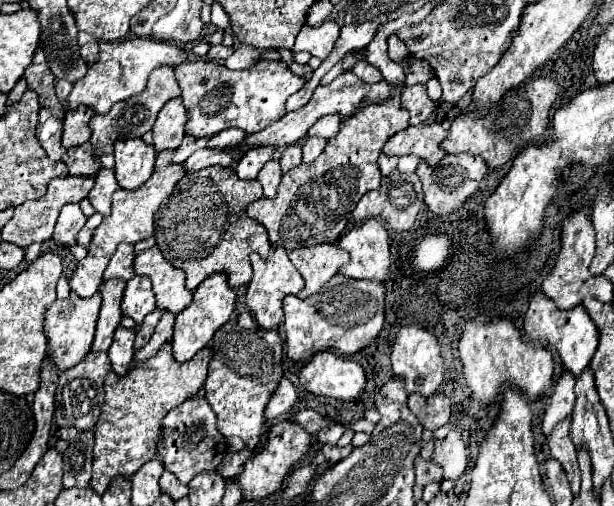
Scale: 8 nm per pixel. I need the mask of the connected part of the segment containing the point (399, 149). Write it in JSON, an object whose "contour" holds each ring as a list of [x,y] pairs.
{"contour":[[[423,123],[417,127],[407,127],[385,143],[383,153],[395,157],[417,155],[433,167],[445,157],[445,153],[439,147],[445,137],[447,129],[443,129],[441,123]]]}

